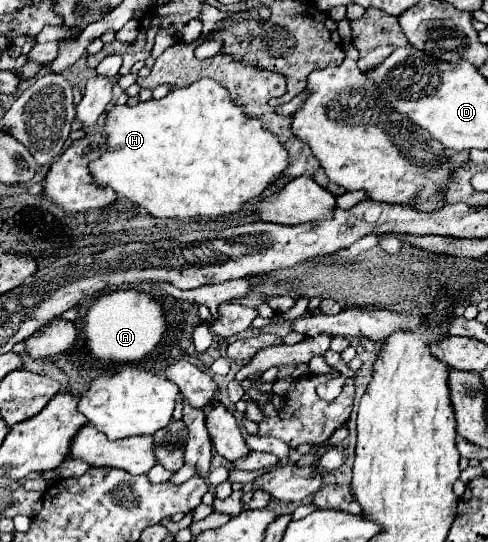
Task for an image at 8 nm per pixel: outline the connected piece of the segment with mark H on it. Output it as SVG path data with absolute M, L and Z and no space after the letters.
M208 78L186 88L176 88L160 100L146 100L134 106L114 104L106 114L104 132L110 150L92 160L92 178L156 218L214 218L238 212L246 202L258 198L288 166L288 154L278 138L264 130L258 120L248 118L242 108L232 102L228 90Z

